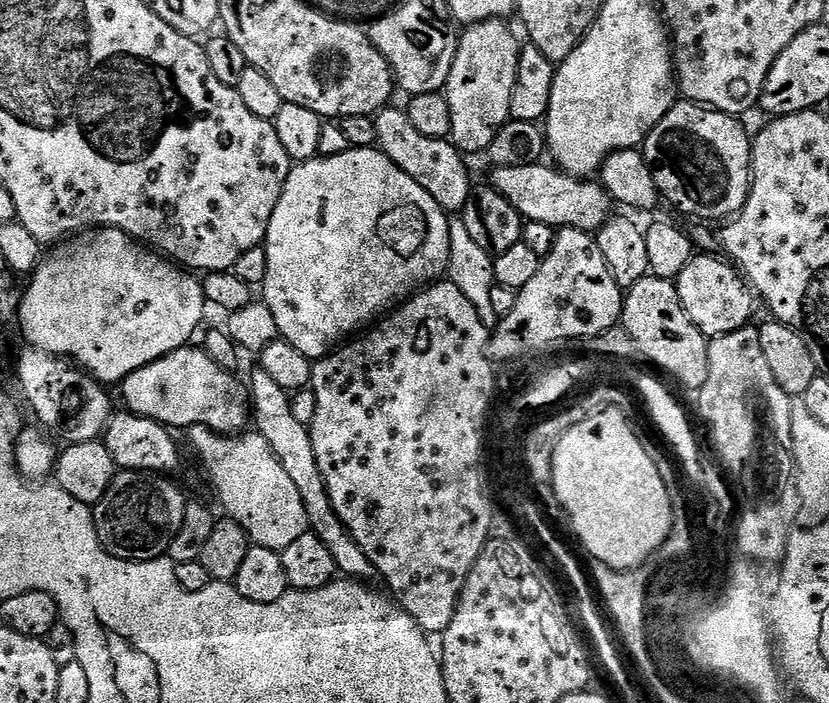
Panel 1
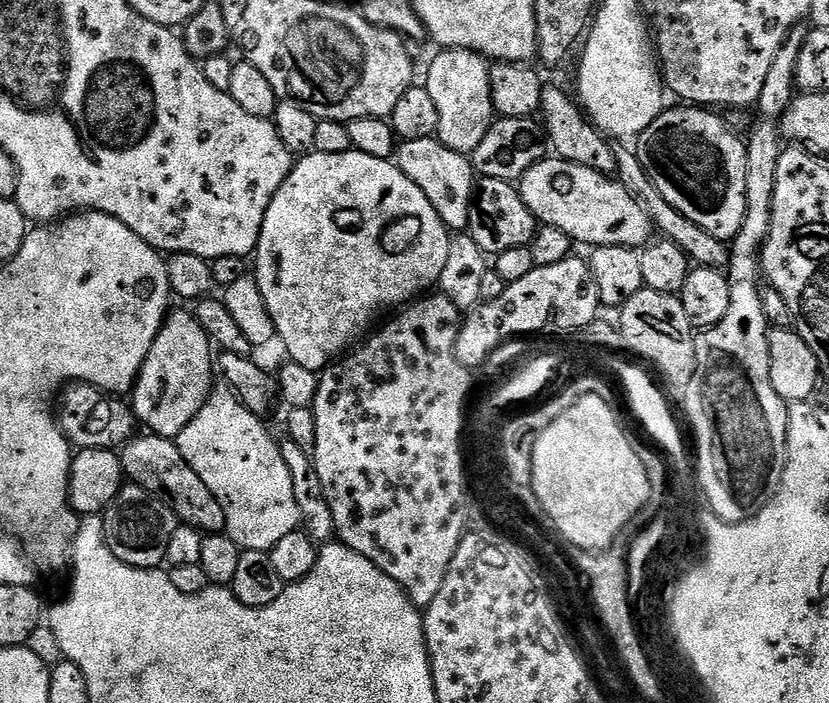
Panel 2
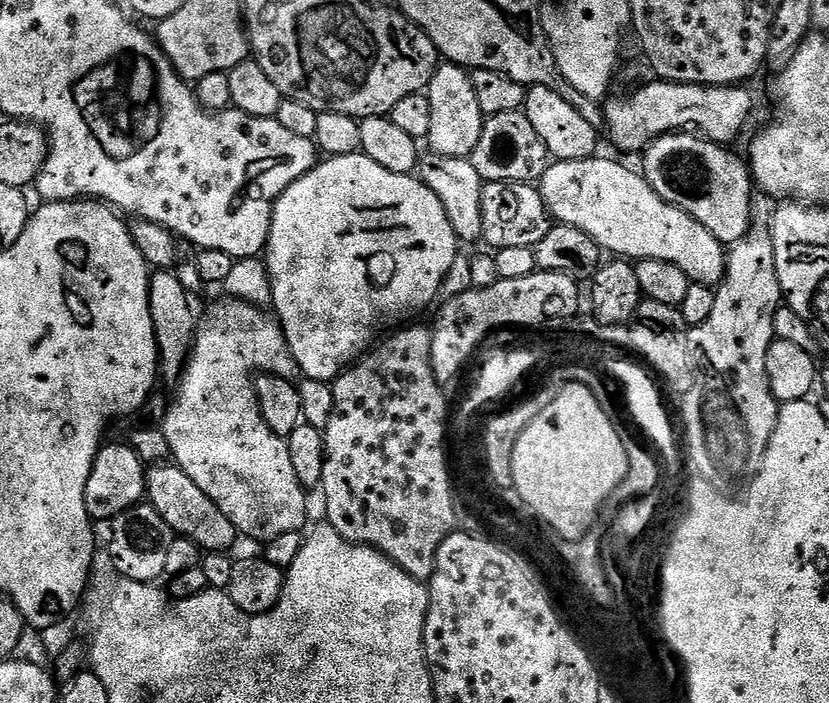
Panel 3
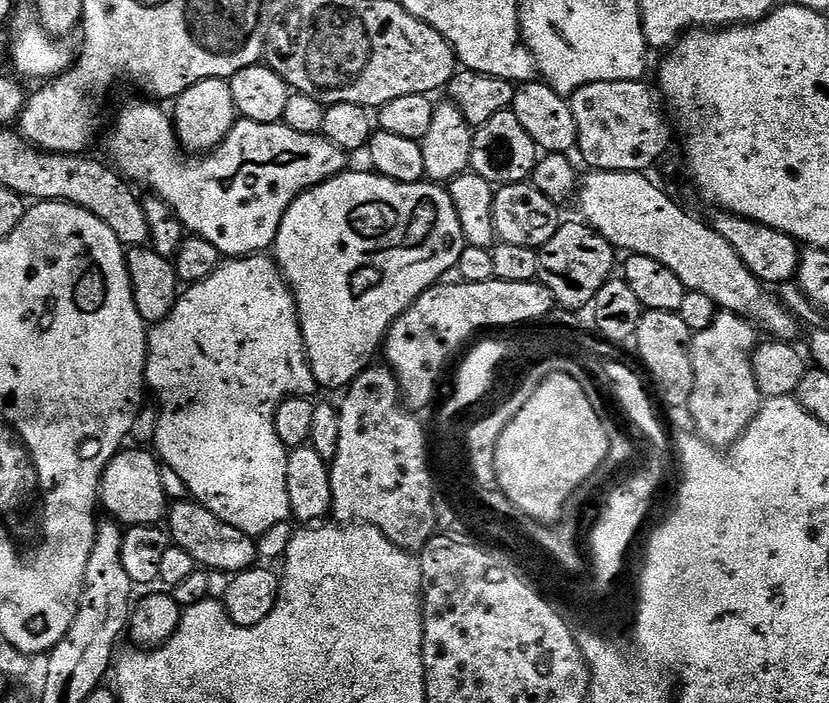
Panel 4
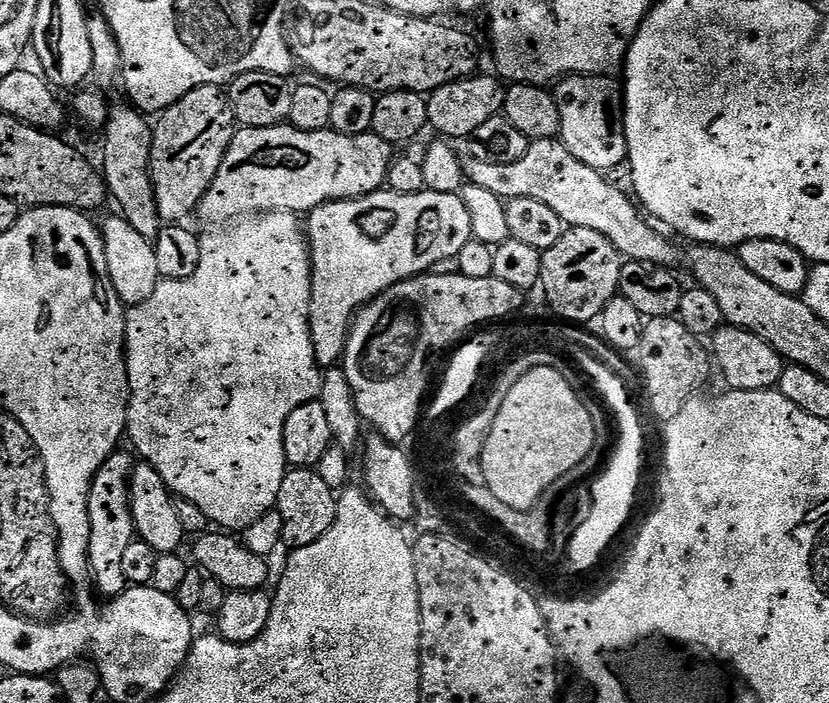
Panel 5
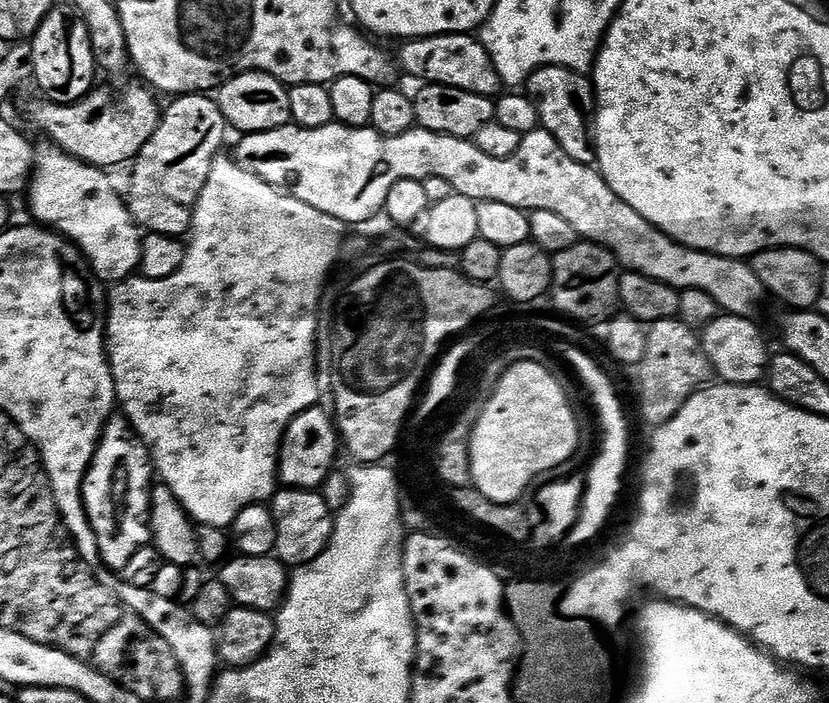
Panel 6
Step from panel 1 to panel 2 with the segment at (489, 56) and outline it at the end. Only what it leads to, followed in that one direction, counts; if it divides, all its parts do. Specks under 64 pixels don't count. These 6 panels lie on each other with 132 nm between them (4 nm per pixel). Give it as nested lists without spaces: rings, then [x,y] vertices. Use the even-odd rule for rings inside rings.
[[[445,48],[437,51],[428,68],[426,87],[434,106],[438,109],[436,136],[450,150],[471,154],[478,150],[486,130],[490,130],[496,116],[496,107],[490,94],[490,64],[483,56],[461,48]]]

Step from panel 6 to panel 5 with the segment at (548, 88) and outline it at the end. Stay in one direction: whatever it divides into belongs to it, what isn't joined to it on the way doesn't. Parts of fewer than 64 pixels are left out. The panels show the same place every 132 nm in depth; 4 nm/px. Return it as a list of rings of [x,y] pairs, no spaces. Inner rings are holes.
[[[611,75],[607,76],[565,76],[555,85],[554,95],[558,102],[558,115],[562,117],[560,123],[559,140],[564,143],[566,150],[570,150],[570,154],[574,154],[574,158],[578,158],[578,162],[586,162],[586,166],[590,166],[596,172],[605,174],[611,173],[611,168],[616,168],[625,163],[628,158],[628,147],[626,146],[626,138],[624,137],[624,94],[622,91],[622,84],[619,79],[613,78]]]

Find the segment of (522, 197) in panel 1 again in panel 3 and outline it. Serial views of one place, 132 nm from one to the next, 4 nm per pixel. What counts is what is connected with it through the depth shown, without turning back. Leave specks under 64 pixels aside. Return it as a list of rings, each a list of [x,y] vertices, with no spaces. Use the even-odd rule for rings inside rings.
[[[600,159],[549,163],[538,187],[553,221],[590,234],[613,257],[674,262],[693,284],[719,285],[724,278],[725,245],[702,222],[663,200],[639,171],[631,172],[616,160]]]

